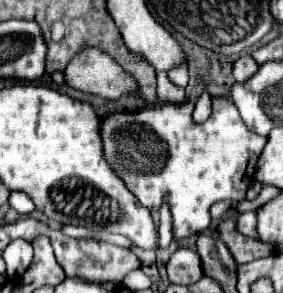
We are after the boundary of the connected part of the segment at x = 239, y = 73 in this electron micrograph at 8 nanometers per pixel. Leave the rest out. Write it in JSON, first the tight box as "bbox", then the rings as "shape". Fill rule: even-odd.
{"bbox":[232,55,260,83],"shape":[[[250,55],[240,57],[240,59],[234,63],[234,69],[232,69],[234,79],[236,79],[238,83],[244,83],[244,81],[248,81],[248,79],[258,71],[258,67],[260,67],[260,65],[258,65]]]}

